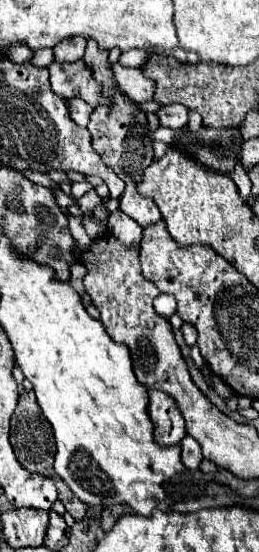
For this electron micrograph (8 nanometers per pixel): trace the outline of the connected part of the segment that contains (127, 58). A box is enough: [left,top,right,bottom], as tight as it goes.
[119,49,147,67]

